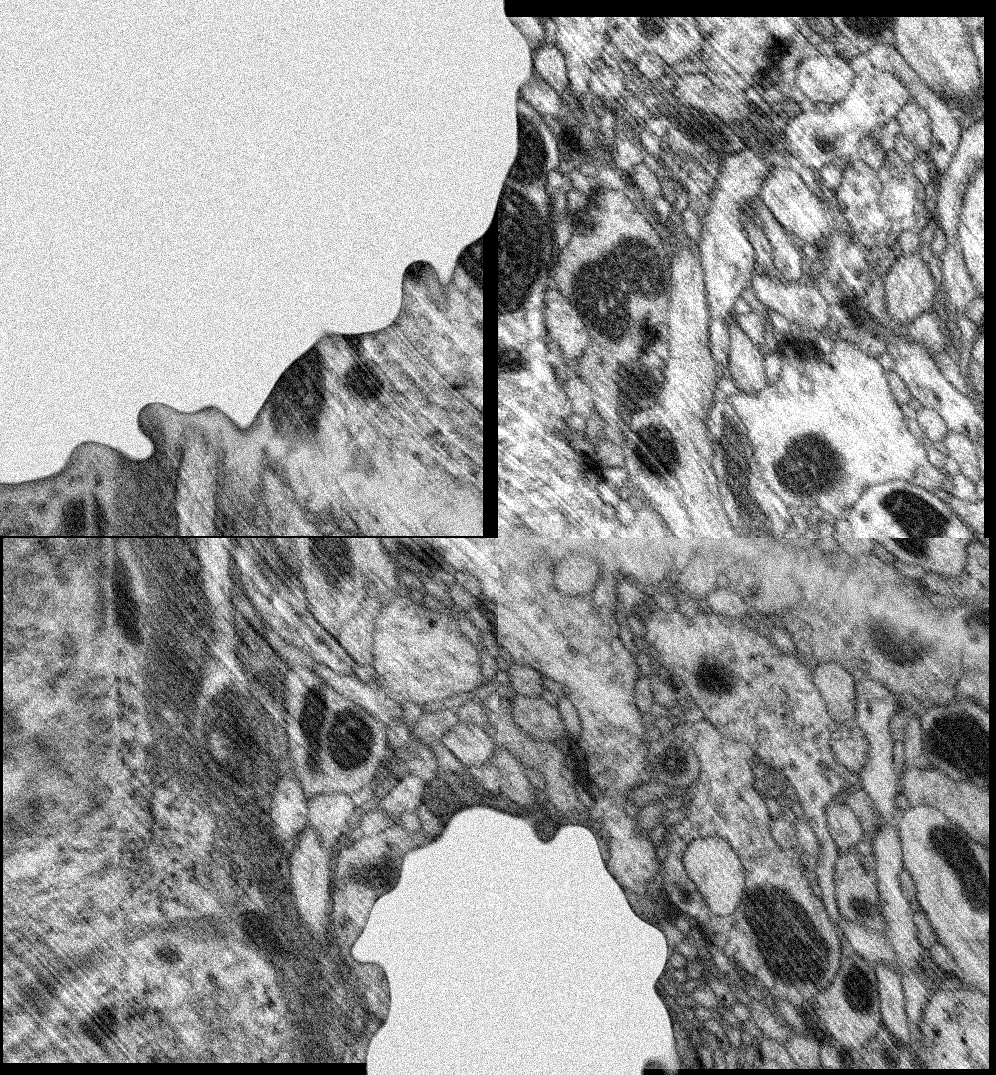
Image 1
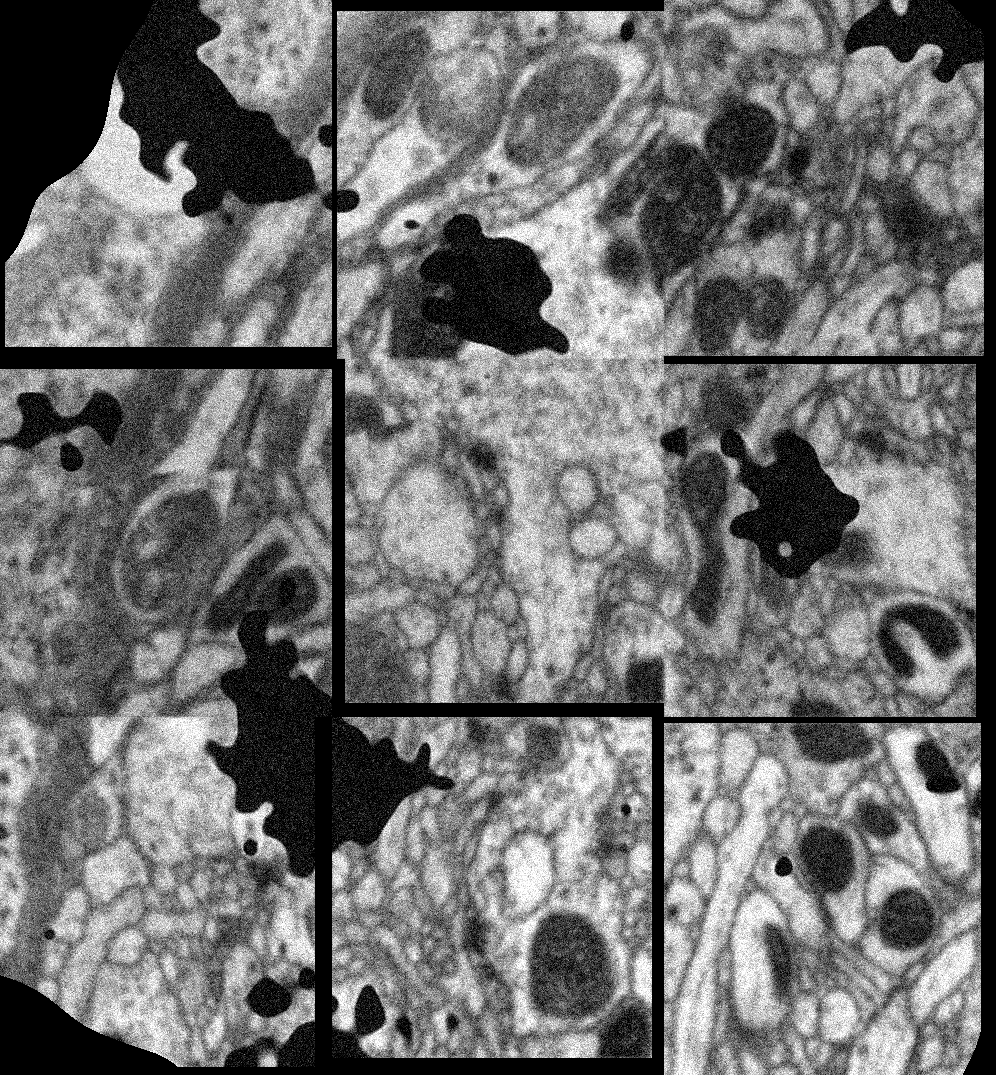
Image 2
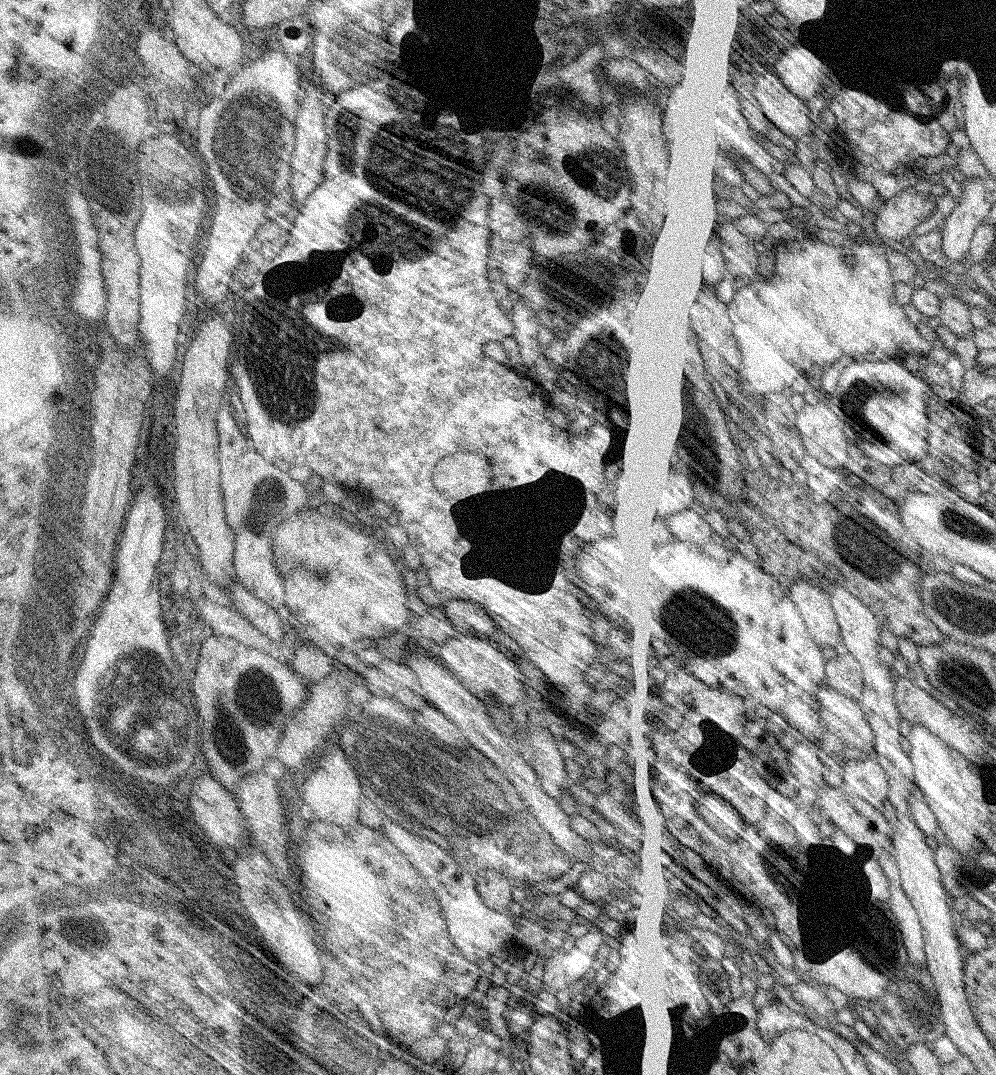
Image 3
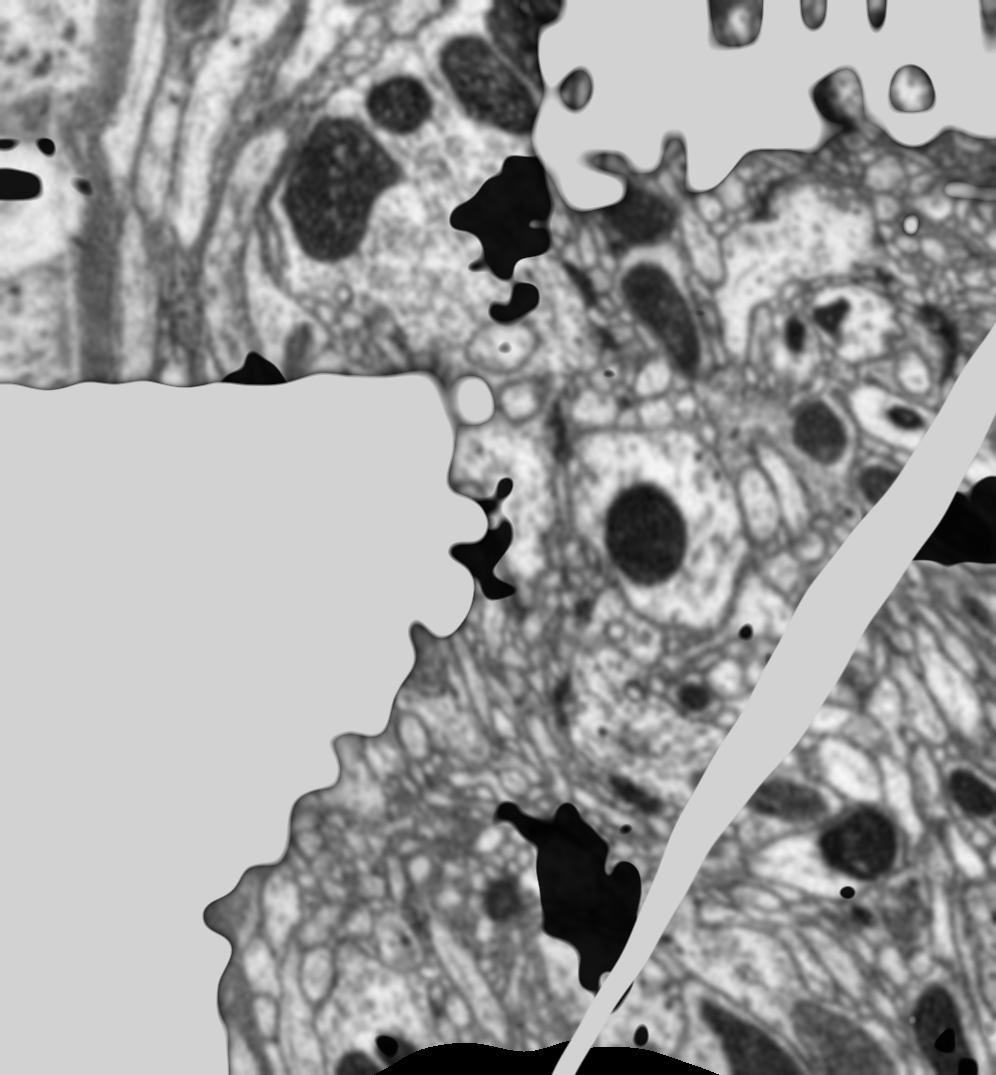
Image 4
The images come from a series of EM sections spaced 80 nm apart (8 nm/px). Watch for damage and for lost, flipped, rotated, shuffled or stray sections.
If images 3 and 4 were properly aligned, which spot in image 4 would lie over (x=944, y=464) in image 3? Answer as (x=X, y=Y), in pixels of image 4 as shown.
(x=912, y=373)

